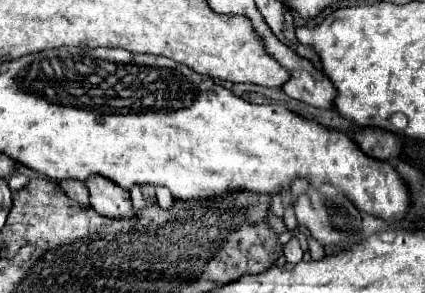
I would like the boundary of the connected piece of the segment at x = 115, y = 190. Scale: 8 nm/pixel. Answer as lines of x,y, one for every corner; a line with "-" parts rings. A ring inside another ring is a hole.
88,178
86,182
90,190
90,206
106,216
106,218
120,218
128,220
134,218
134,208
132,208
132,198
130,192
116,186
114,182
108,182
108,178

